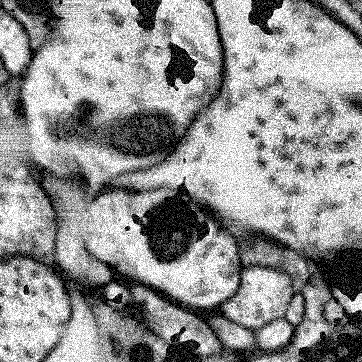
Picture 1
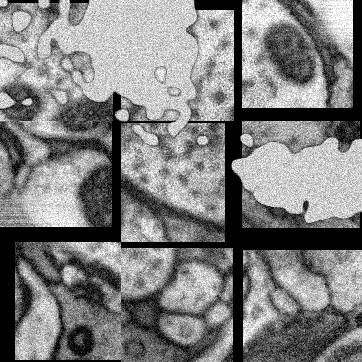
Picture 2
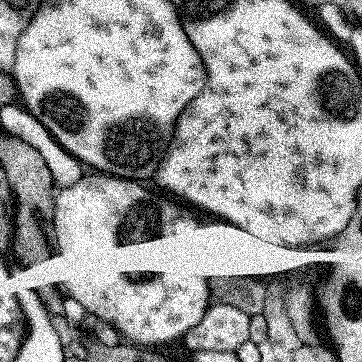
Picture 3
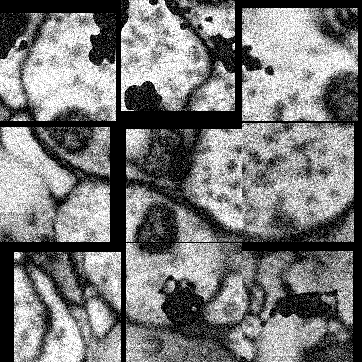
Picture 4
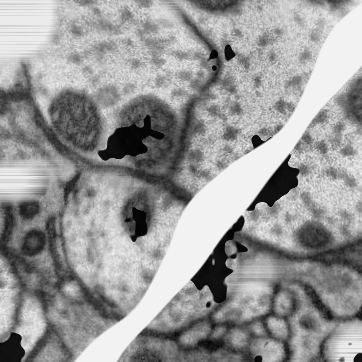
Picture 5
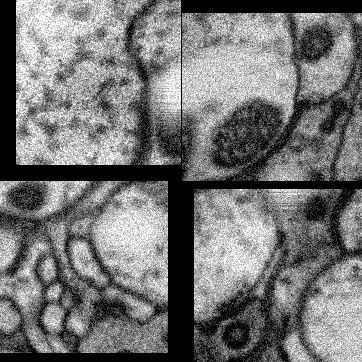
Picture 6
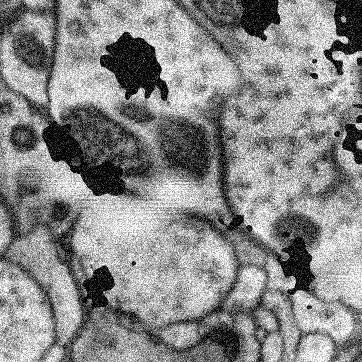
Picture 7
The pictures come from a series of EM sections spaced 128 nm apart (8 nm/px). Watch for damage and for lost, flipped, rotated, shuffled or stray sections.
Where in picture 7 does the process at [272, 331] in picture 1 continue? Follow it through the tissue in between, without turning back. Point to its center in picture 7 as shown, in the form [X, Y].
[264, 318]

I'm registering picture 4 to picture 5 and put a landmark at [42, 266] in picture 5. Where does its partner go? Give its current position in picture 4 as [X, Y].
[68, 286]

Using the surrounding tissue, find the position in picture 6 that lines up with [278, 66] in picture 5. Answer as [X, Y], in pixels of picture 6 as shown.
[69, 39]

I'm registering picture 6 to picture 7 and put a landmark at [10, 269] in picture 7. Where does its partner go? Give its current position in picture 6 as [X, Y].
[339, 265]

